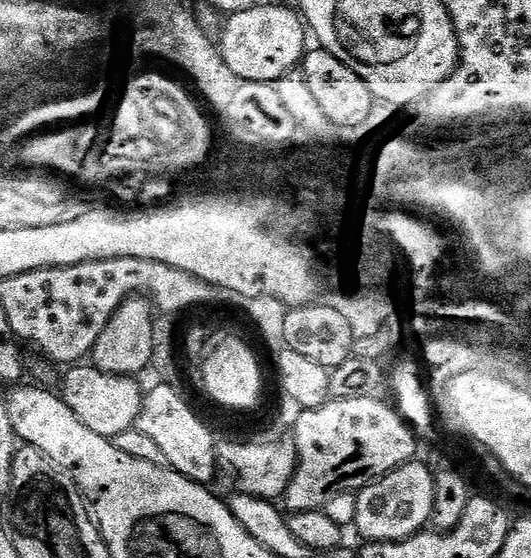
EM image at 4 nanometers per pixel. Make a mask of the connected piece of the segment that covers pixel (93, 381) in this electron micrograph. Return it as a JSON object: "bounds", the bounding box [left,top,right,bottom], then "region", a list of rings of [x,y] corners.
{"bounds":[60,366,144,437],"region":[[[74,366],[62,380],[60,395],[62,401],[88,426],[88,430],[96,430],[96,434],[113,437],[124,434],[129,428],[135,427],[138,415],[142,413],[142,397],[144,388],[132,376],[113,376],[93,366]]]}

